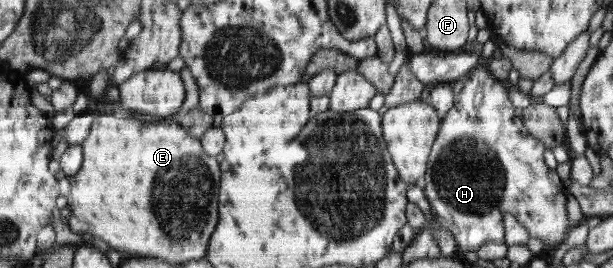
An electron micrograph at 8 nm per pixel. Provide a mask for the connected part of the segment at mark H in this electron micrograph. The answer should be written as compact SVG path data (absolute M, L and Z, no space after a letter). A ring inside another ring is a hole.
M482 61L466 77L462 90L455 96L455 104L441 119L428 158L423 192L429 201L433 225L447 229L455 237L461 252L476 251L489 242L504 242L504 213L514 215L518 223L528 230L530 238L544 241L545 247L553 252L558 250L568 236L567 188L556 170L548 168L544 162L545 145L528 133L523 118L517 117L514 109L507 89L500 80L488 73L486 62Z

